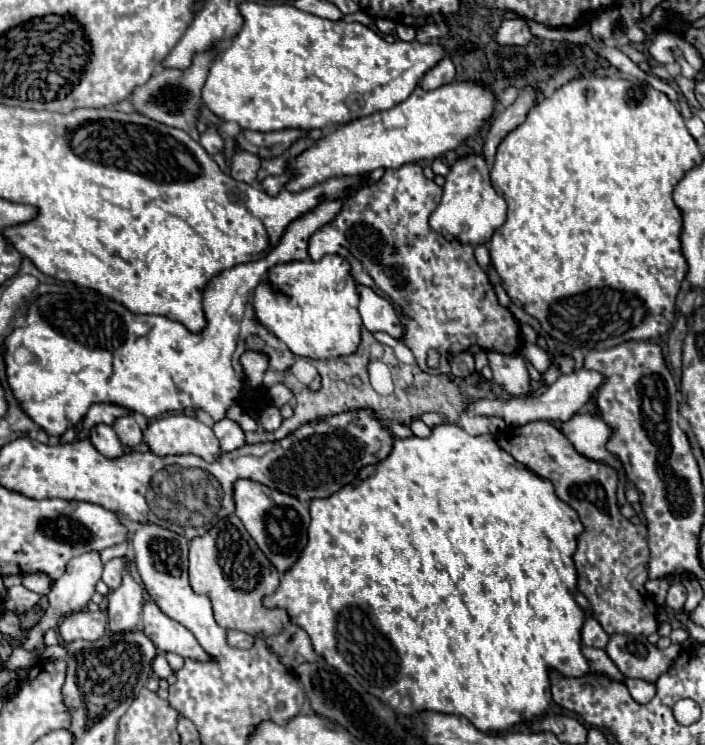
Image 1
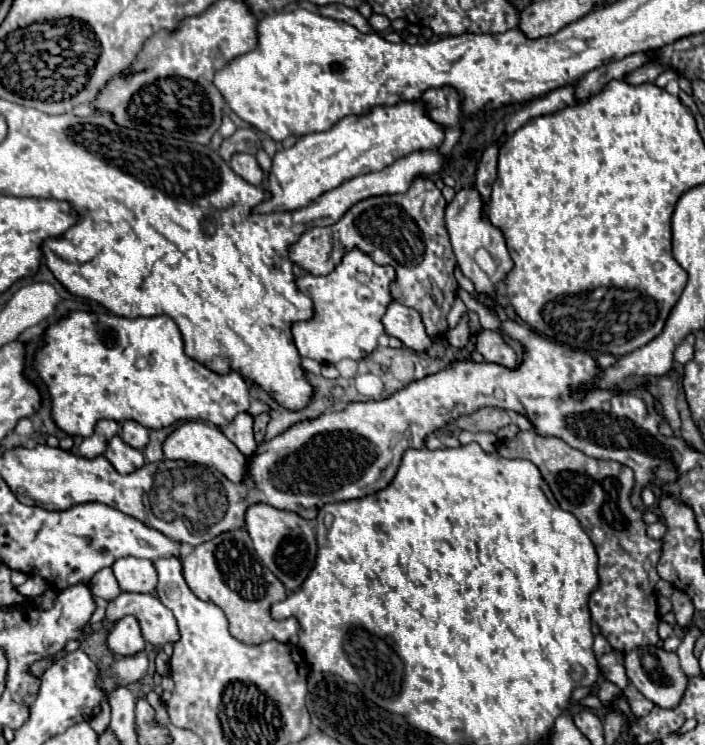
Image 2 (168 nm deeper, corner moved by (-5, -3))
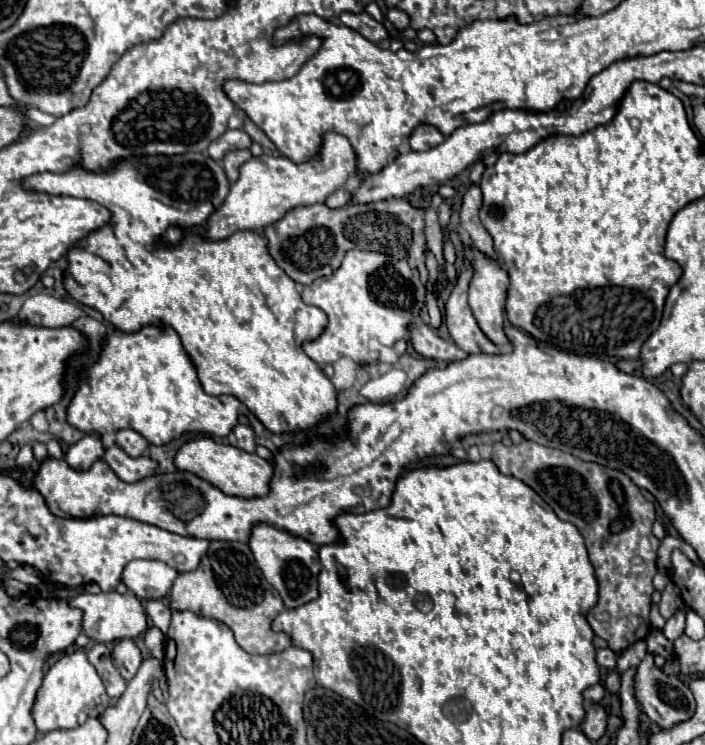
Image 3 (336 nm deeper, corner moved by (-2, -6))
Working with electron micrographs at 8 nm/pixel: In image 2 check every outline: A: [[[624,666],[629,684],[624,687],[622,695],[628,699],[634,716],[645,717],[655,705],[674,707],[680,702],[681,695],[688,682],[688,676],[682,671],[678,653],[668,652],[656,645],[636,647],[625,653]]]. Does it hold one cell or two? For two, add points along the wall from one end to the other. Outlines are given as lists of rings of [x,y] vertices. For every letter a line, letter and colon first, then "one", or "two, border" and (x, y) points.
A: two, border (629, 683), (642, 694), (654, 705)

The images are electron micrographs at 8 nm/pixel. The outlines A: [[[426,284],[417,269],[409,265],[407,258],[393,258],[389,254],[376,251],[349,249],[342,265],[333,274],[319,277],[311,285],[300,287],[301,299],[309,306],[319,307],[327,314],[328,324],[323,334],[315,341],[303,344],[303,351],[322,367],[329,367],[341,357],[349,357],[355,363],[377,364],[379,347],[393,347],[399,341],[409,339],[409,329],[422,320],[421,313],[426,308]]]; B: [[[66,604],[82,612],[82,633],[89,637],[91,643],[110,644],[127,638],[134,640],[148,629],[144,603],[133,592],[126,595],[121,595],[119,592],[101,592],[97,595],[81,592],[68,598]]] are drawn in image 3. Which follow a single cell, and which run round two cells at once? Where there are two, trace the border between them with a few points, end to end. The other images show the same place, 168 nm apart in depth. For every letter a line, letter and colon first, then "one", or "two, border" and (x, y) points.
A: one
B: one

